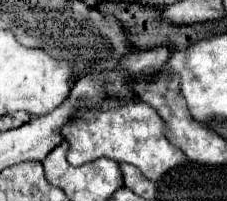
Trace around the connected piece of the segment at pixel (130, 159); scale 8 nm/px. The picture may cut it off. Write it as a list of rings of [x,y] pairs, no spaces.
[[[107,99],[103,101],[101,109],[81,109],[73,121],[63,127],[61,133],[71,145],[67,161],[73,167],[107,157],[115,159],[117,163],[135,165],[149,181],[159,181],[171,169],[187,163],[185,153],[169,143],[165,121],[143,101],[119,103]]]

